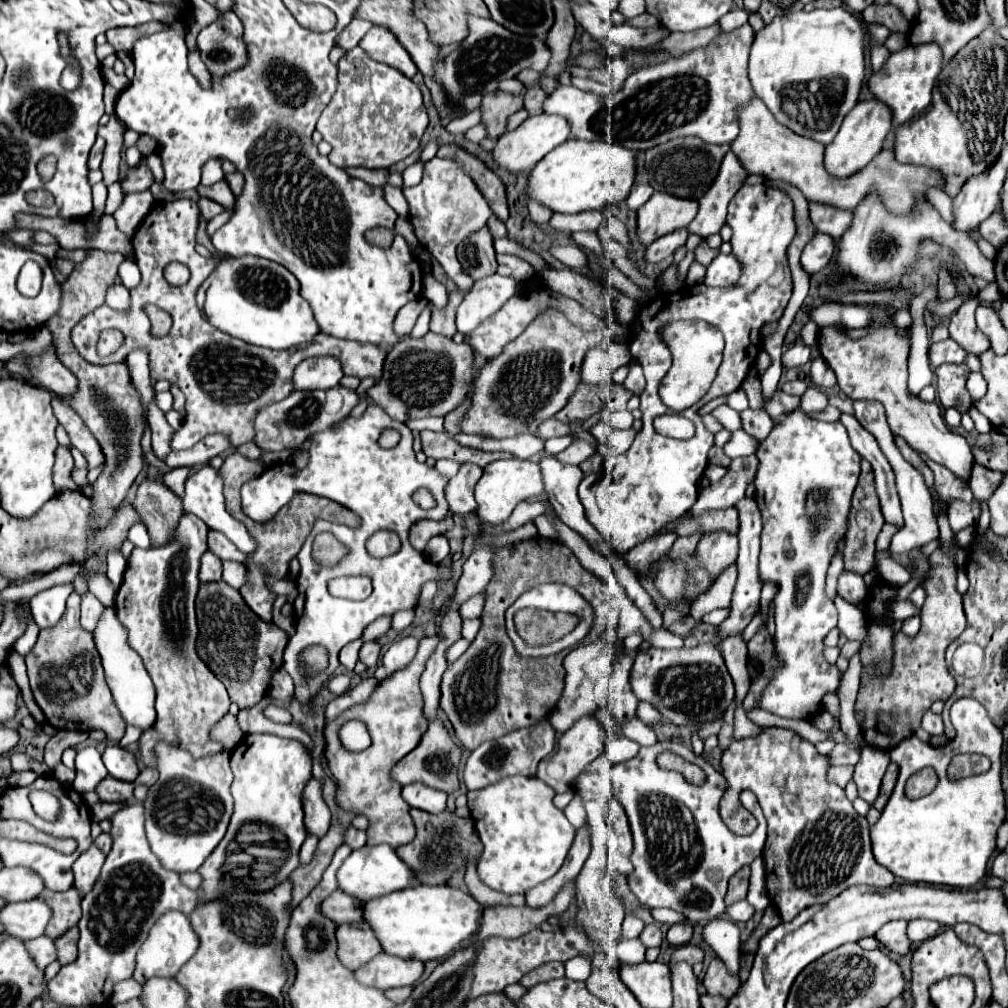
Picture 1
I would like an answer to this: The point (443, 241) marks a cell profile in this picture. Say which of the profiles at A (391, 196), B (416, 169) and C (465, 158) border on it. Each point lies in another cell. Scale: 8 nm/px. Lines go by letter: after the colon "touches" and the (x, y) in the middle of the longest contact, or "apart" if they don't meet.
A: touches (406, 201)
B: touches (419, 181)
C: touches (470, 179)

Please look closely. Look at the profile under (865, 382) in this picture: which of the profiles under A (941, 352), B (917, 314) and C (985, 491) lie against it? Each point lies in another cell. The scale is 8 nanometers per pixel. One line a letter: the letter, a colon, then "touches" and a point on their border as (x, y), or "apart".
A: apart
B: touches (907, 371)
C: touches (970, 473)

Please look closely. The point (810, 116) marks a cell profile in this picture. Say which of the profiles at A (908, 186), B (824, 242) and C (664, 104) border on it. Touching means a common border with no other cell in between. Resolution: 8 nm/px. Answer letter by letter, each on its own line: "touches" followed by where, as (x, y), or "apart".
A: touches (786, 125)
B: apart
C: touches (748, 65)

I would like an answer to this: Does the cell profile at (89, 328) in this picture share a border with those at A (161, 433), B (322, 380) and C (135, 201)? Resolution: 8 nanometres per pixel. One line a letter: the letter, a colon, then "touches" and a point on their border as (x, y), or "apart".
A: touches (171, 441)
B: touches (316, 356)
C: touches (142, 219)

